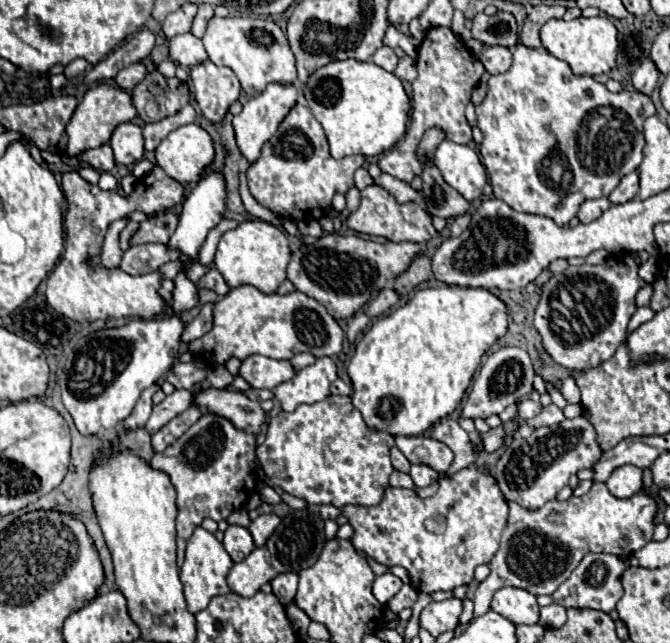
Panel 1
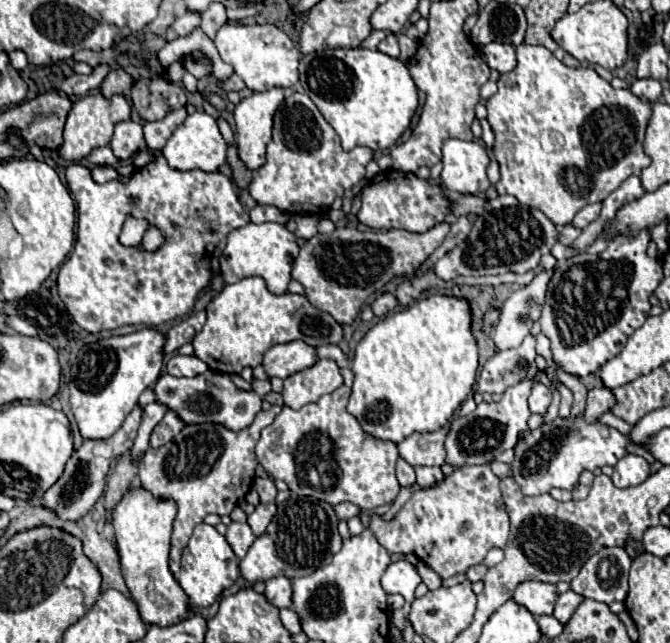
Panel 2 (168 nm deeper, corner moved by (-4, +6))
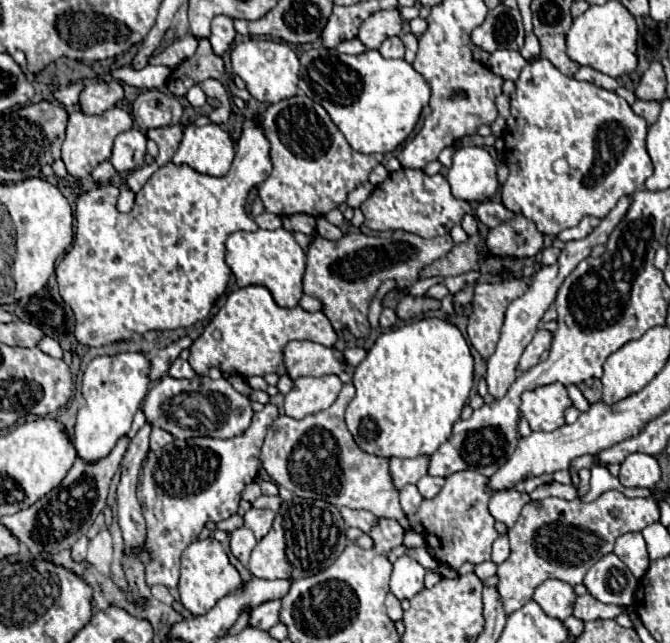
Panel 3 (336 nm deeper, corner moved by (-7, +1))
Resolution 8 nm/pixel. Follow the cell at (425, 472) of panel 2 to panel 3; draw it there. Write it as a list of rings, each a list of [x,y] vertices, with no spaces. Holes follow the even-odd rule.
[[[425,475],[423,479],[419,479],[417,489],[419,489],[419,493],[421,493],[425,499],[431,499],[431,497],[435,497],[435,495],[439,493],[439,489],[443,487],[443,483],[445,483],[443,477],[431,477],[431,475]]]

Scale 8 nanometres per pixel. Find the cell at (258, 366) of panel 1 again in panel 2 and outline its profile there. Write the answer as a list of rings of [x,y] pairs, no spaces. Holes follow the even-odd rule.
[[[292,340],[288,344],[276,344],[272,346],[266,356],[264,356],[264,368],[268,372],[268,376],[278,376],[278,378],[286,378],[294,372],[306,370],[310,366],[314,366],[318,360],[316,356],[316,348],[308,346],[306,342],[300,340]]]

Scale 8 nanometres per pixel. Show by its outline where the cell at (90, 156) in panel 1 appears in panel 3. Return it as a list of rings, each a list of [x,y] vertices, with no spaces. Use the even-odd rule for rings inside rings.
[[[103,161],[103,163],[99,163],[99,165],[93,169],[91,177],[93,177],[95,183],[107,183],[115,173],[117,173],[115,167],[113,167],[109,161]]]

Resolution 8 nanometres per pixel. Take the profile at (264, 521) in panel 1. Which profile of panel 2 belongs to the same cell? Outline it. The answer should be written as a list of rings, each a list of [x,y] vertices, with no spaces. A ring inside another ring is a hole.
[[[258,504],[256,510],[248,516],[248,524],[250,524],[252,532],[256,536],[264,534],[264,530],[270,524],[270,520],[272,520],[274,514],[276,514],[276,504]]]

